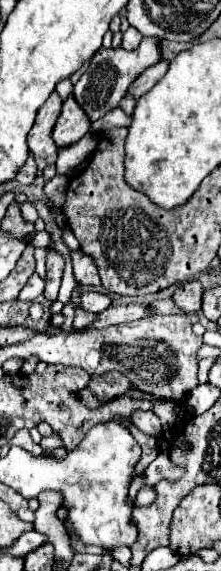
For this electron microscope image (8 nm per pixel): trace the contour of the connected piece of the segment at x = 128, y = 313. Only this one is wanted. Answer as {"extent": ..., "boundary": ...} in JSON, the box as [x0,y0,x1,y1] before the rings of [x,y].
{"extent":[93,304,149,328],"boundary":[[[113,304],[107,310],[103,310],[101,314],[97,314],[97,318],[93,320],[93,328],[107,328],[113,324],[125,324],[125,322],[133,322],[133,320],[147,318],[147,316],[149,316],[149,310],[145,306]]]}

